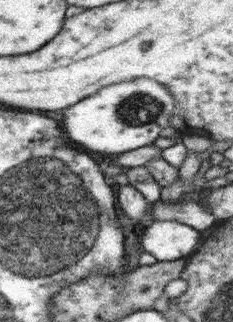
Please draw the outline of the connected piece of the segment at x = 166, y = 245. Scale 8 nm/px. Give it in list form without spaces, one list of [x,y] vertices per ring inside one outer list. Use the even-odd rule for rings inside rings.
[[[177,220],[149,221],[142,246],[157,261],[176,261],[190,256],[200,242],[201,233]]]

